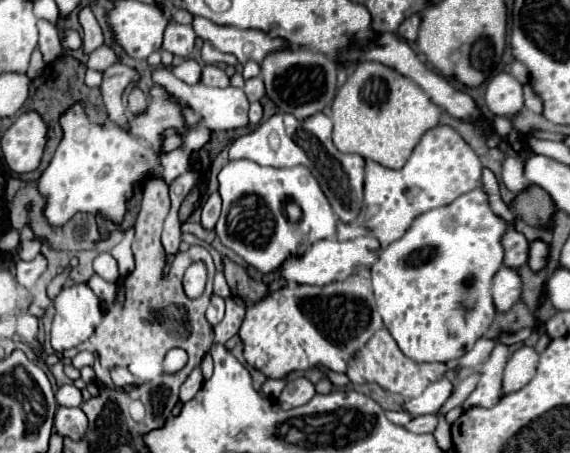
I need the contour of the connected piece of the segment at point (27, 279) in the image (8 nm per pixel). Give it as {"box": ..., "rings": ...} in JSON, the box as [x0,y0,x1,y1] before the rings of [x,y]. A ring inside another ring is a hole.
{"box":[17,255,47,289],"rings":[[[37,255],[33,261],[23,261],[23,259],[17,259],[17,281],[23,285],[23,287],[27,287],[27,289],[31,289],[35,283],[37,283],[37,279],[41,277],[41,273],[47,269],[47,259],[45,259],[45,255]]]}

